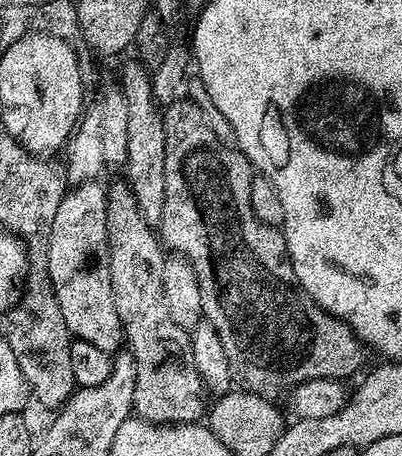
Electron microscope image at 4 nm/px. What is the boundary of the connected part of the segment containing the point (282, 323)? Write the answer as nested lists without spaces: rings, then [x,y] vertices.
[[[191,100],[173,102],[164,110],[166,127],[166,151],[164,152],[164,210],[160,223],[160,238],[167,247],[170,246],[175,255],[187,258],[200,280],[200,300],[202,301],[202,316],[205,321],[220,332],[220,344],[224,344],[224,356],[228,356],[228,368],[232,372],[234,382],[248,393],[258,394],[261,398],[277,399],[277,394],[285,395],[291,388],[299,386],[308,380],[320,380],[321,378],[336,378],[347,380],[362,366],[362,353],[364,347],[355,336],[353,330],[346,322],[341,322],[336,316],[332,316],[320,304],[312,300],[304,292],[304,288],[296,280],[296,272],[290,263],[286,238],[281,229],[262,223],[252,208],[252,184],[256,179],[256,171],[246,159],[245,154],[233,145],[225,146],[214,135],[214,130],[202,119],[198,106]]]

